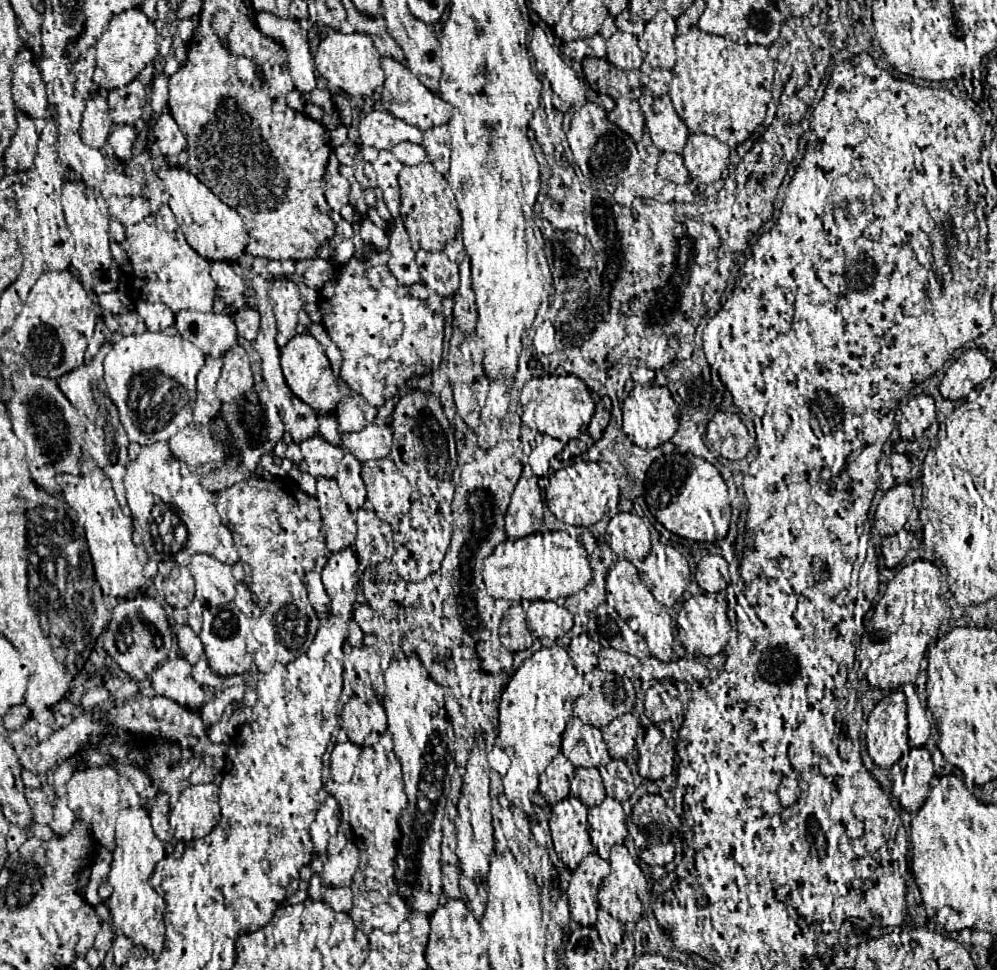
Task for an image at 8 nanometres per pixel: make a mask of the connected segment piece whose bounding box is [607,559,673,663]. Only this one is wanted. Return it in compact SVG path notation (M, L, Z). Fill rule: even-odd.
M617 561L609 575L607 575L607 605L611 605L617 615L629 625L629 629L639 635L649 653L661 661L671 661L673 657L673 623L671 623L671 617L669 617L669 609L659 603L651 591L639 581L639 575L637 575L637 569L633 567L631 561Z

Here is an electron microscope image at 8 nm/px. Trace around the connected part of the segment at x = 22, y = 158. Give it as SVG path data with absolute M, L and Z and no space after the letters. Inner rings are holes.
M19 115L17 117L17 131L11 139L11 145L7 147L3 155L3 163L11 171L27 171L33 165L35 151L39 143L39 131L35 127L35 121L31 117Z

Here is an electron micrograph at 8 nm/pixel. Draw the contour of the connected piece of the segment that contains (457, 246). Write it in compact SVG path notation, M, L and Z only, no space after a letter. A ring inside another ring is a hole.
M457 235L455 239L451 239L447 245L445 245L445 249L443 249L443 253L447 255L447 259L451 259L453 263L457 263L457 257L459 257L459 253L463 251L463 245L461 245L461 235Z

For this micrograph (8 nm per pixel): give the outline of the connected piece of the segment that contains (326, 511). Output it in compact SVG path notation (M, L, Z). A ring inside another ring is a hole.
M319 479L315 499L319 503L327 547L335 553L353 545L357 533L355 515L347 509L345 501L341 499L337 483L333 479Z

